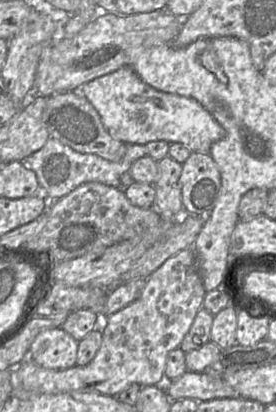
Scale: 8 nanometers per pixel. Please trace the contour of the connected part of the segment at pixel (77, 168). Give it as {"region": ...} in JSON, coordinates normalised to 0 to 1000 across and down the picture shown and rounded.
{"region":[[[178,333],[159,354],[87,383],[76,393],[91,405],[120,413],[152,456],[149,471],[181,488],[207,488],[297,447],[351,442],[413,456],[438,456],[435,430],[464,417],[478,398],[533,376],[529,352],[457,350],[457,371],[428,393],[402,393],[344,374],[308,374],[264,364],[203,337]]]}

